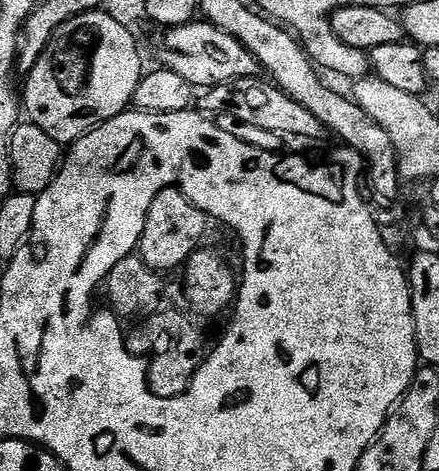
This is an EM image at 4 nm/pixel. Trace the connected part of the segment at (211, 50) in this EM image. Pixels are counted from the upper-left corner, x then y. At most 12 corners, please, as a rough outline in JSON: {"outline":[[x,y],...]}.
{"outline":[[207,21],[163,32],[160,59],[194,89],[261,74]]}

